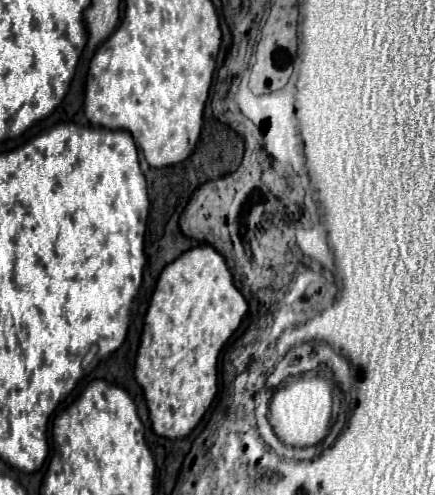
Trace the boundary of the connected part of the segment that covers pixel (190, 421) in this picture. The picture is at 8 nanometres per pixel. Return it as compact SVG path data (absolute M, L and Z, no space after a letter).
M211 246L187 250L161 272L135 358L135 378L145 390L155 434L185 438L201 422L217 394L219 352L245 314L247 302L233 286L225 260Z

